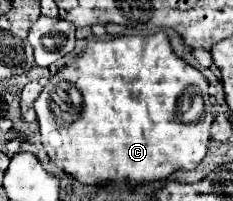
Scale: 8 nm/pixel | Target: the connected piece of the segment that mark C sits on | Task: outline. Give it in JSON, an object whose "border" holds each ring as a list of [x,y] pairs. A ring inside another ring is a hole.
{"border":[[[163,31],[155,35],[89,39],[83,55],[71,65],[61,67],[35,101],[43,147],[59,171],[73,175],[85,185],[105,185],[109,181],[149,183],[167,179],[173,171],[193,169],[207,153],[209,125],[213,121],[207,87],[207,79],[173,51],[169,37]],[[195,99],[201,99],[203,107],[191,109]]]}

